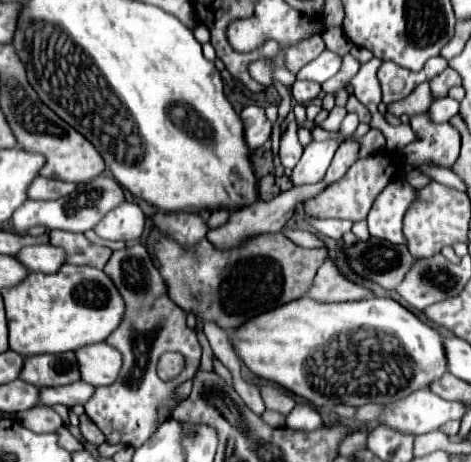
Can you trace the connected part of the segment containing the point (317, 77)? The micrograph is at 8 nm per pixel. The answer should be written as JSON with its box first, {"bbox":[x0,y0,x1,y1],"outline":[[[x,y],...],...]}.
{"bbox":[297,51,341,81],"outline":[[[323,51],[315,61],[307,63],[299,73],[297,79],[307,79],[307,81],[327,81],[333,77],[341,67],[341,57],[337,57],[331,51]]]}

